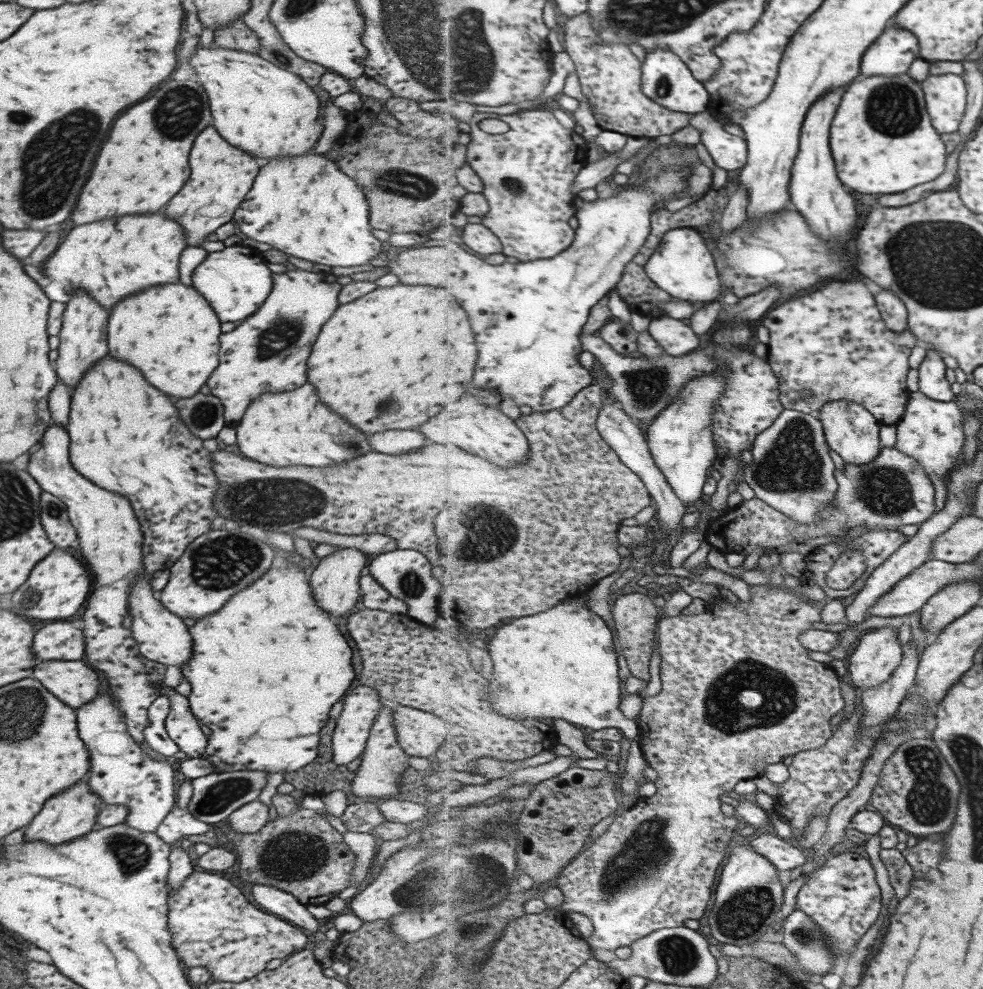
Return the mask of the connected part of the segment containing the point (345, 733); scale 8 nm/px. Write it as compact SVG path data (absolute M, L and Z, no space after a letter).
M357 685L345 694L331 735L335 764L346 765L363 752L372 722L381 707L378 692L370 686Z

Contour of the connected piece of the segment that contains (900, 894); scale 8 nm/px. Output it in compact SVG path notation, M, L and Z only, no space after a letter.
M897 848L881 849L880 859L889 872L889 881L895 891L896 899L903 901L903 898L909 894L911 880L914 879L912 867Z

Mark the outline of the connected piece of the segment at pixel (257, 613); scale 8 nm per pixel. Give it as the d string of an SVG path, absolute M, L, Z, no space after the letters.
M296 564L287 565L284 568L269 567L259 580L250 582L244 589L231 595L226 601L225 606L211 613L207 618L199 618L188 628L188 633L192 637L192 655L180 667L180 672L189 683L190 692L186 696L192 715L201 720L203 726L207 726L206 747L202 752L202 758L213 765L214 772L229 772L240 770L259 770L261 772L293 772L305 764L309 764L317 754L317 741L319 740L319 730L327 722L327 712L337 698L345 694L349 688L351 680L355 678L349 658L351 658L351 648L337 630L335 620L331 618L323 609L316 605L312 597L311 587L301 567Z

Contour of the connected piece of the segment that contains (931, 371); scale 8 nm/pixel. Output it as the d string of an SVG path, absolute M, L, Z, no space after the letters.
M927 350L927 358L918 369L918 391L923 392L943 402L951 402L957 395L951 390L951 382L947 378L947 366L943 362L943 354L941 351Z

